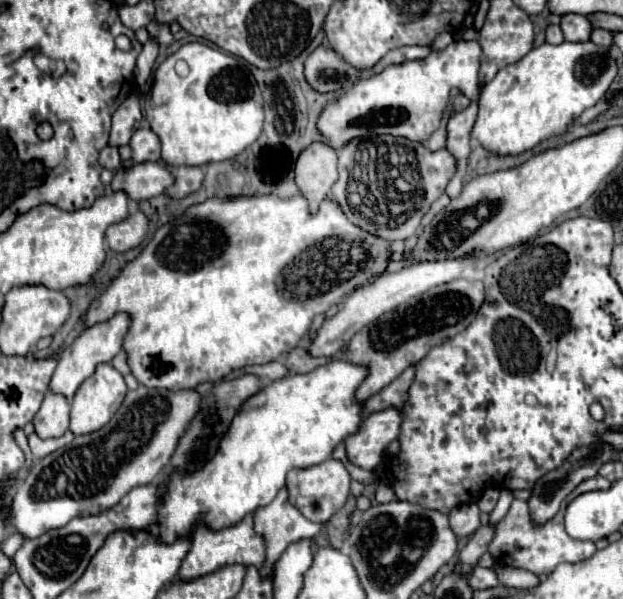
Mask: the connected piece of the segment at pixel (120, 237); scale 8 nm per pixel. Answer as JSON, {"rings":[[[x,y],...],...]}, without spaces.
{"rings":[[[138,211],[138,213],[132,213],[130,217],[126,217],[124,221],[110,225],[106,231],[106,241],[112,251],[124,253],[132,247],[138,247],[144,239],[146,231],[148,231],[148,219],[144,217],[144,213]]]}

